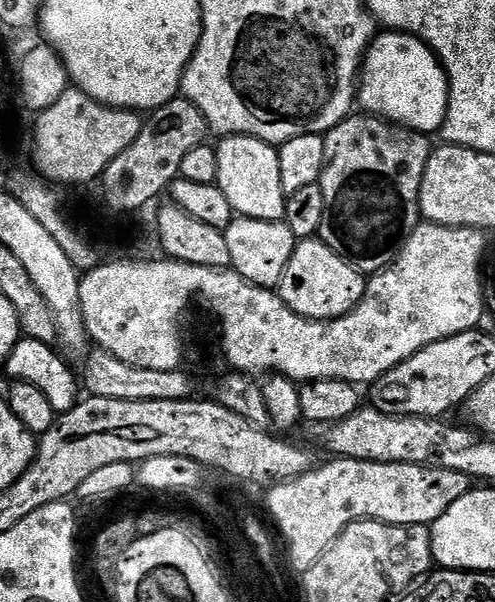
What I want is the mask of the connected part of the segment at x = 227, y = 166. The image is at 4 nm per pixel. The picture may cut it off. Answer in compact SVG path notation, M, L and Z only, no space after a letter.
M226 137L220 144L216 146L219 155L216 184L223 195L227 195L227 203L231 203L234 214L264 221L284 221L287 194L279 179L277 149L254 137Z

